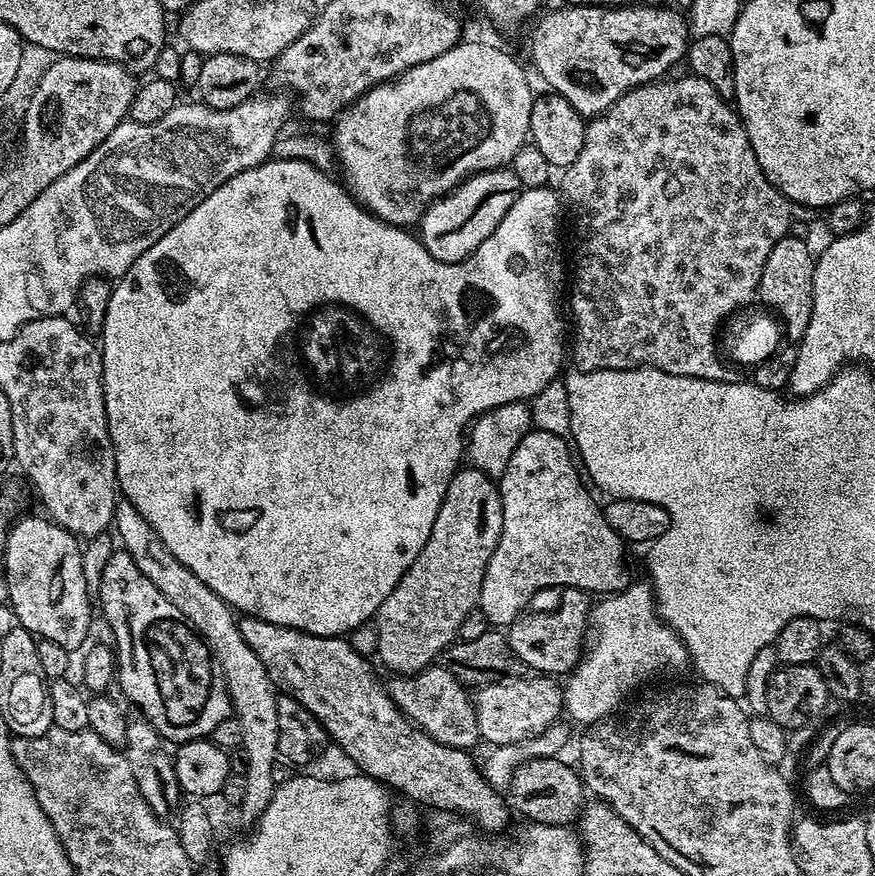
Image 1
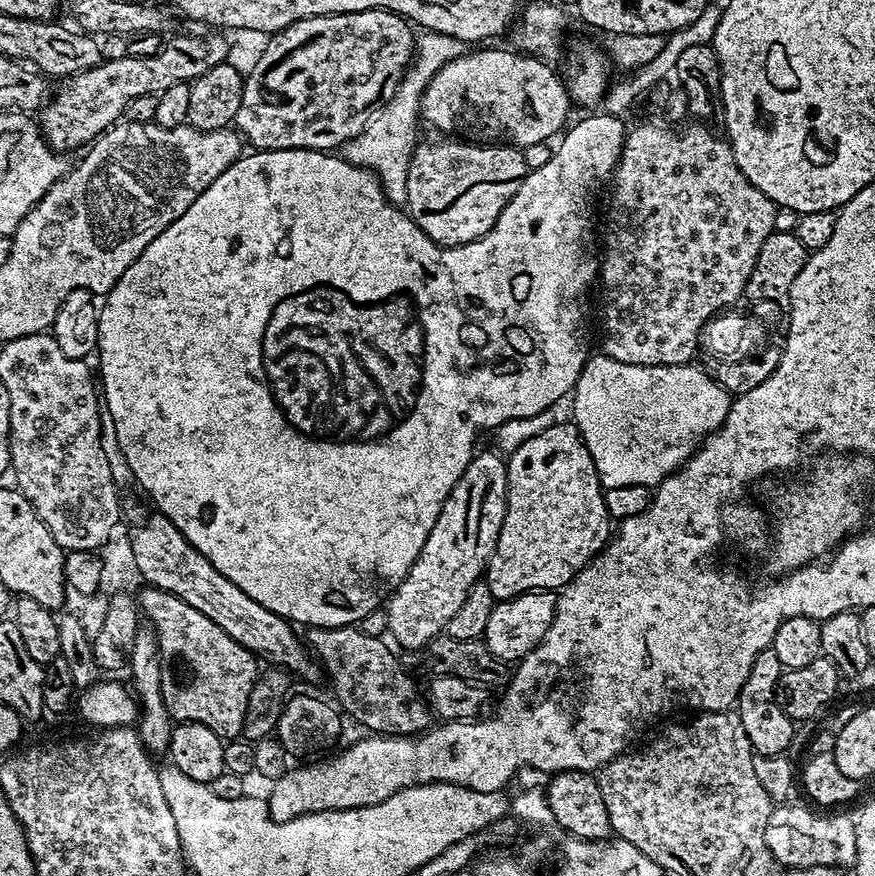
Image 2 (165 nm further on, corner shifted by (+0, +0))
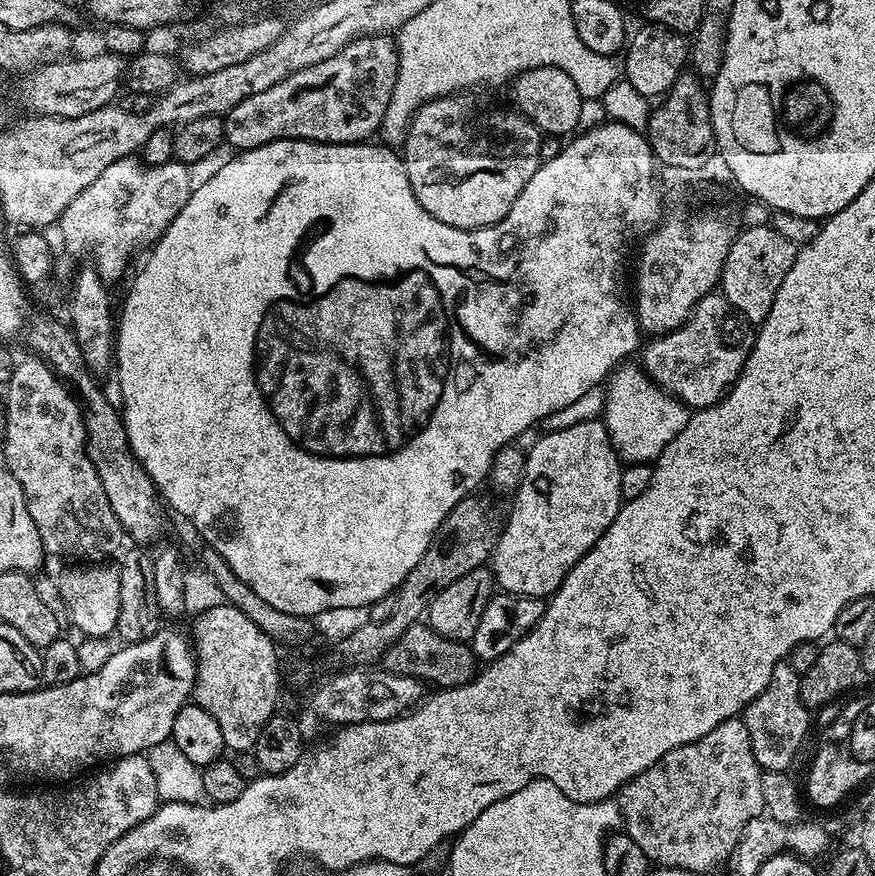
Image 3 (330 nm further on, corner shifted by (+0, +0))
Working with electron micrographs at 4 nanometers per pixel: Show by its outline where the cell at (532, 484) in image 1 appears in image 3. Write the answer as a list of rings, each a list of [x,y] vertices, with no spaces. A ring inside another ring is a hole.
[[[599,419],[578,422],[577,425],[568,426],[562,430],[545,431],[534,447],[526,452],[524,457],[524,475],[519,477],[514,489],[516,501],[512,504],[512,513],[507,513],[504,530],[501,532],[496,548],[492,552],[490,567],[496,576],[497,585],[506,592],[513,592],[519,596],[535,596],[537,598],[551,597],[553,592],[559,590],[560,583],[564,581],[566,574],[570,574],[572,567],[594,547],[598,542],[598,538],[604,536],[604,532],[610,526],[610,522],[614,522],[622,503],[620,499],[621,467],[622,461],[616,454],[616,447],[612,445],[612,439],[608,436],[608,429],[604,427]]]

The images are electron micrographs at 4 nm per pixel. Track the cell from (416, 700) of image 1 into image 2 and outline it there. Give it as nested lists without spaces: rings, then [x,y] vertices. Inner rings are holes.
[[[359,627],[346,628],[308,628],[306,632],[306,644],[314,653],[319,667],[328,675],[332,683],[332,692],[335,703],[345,713],[348,712],[361,724],[368,728],[369,733],[382,736],[419,736],[421,732],[427,732],[434,724],[434,713],[428,706],[427,699],[416,697],[416,688],[412,685],[413,673],[400,665],[400,660],[384,645],[385,641],[378,636],[371,636],[361,632]]]

